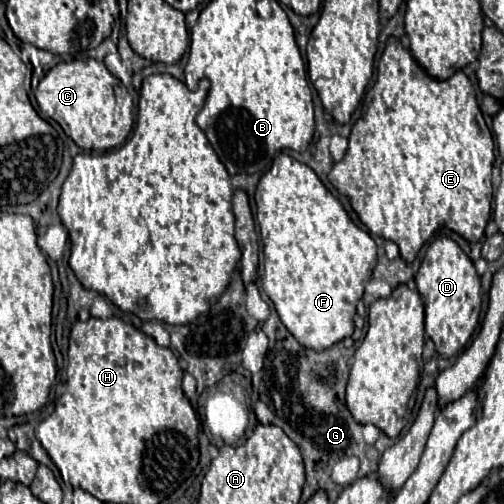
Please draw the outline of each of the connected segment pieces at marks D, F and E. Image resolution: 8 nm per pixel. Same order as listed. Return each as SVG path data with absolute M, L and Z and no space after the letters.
M440 236L426 250L422 266L416 274L416 286L418 294L424 300L426 334L432 338L436 352L442 358L454 356L466 346L466 342L470 340L470 336L478 326L482 290L474 264L454 240Z
M280 154L272 168L260 178L254 200L264 255L260 286L272 300L282 324L304 348L310 350L326 350L328 346L352 336L356 302L362 298L364 286L372 276L372 266L376 262L376 242L372 236L350 220L340 200L324 188L310 166L286 154Z
M388 38L378 64L378 78L364 98L362 116L352 126L348 140L348 152L342 162L332 166L328 180L342 196L348 196L368 232L398 244L406 264L412 264L420 248L442 230L452 230L470 244L484 236L492 210L490 178L494 166L494 140L478 108L474 88L464 72L456 72L448 80L434 80L414 62L398 38Z

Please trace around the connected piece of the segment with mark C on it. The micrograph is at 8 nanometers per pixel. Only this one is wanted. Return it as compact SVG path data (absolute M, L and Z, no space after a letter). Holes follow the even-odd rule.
M86 58L86 60L74 60L70 64L62 62L58 66L54 66L38 84L36 88L36 102L40 106L40 112L42 116L48 116L48 118L54 118L62 130L84 150L110 150L110 148L116 148L120 146L128 134L132 132L132 126L134 126L134 102L132 96L128 94L126 86L108 72L108 68L102 64L102 62L96 62L94 58ZM116 86L122 86L122 98L116 94Z

